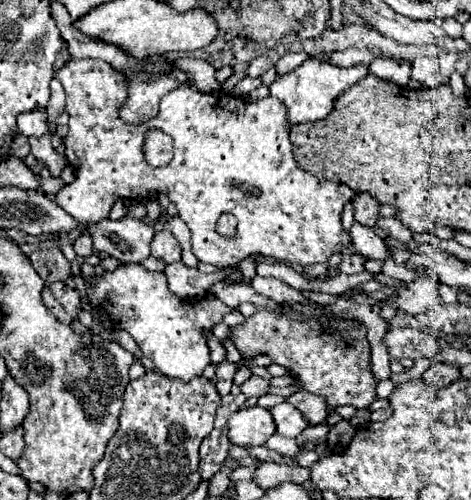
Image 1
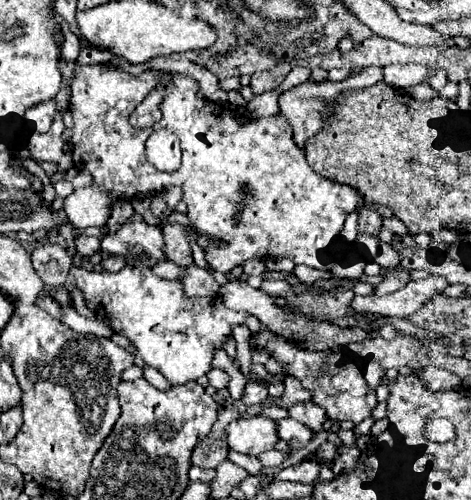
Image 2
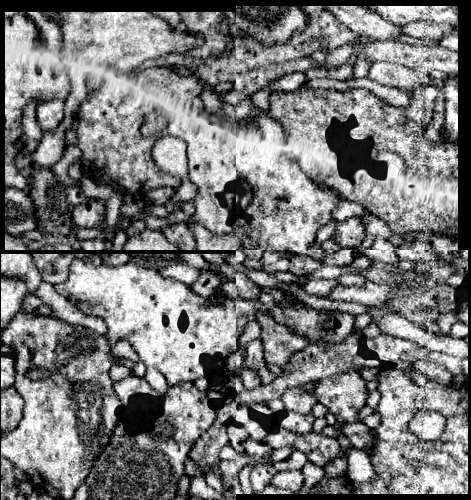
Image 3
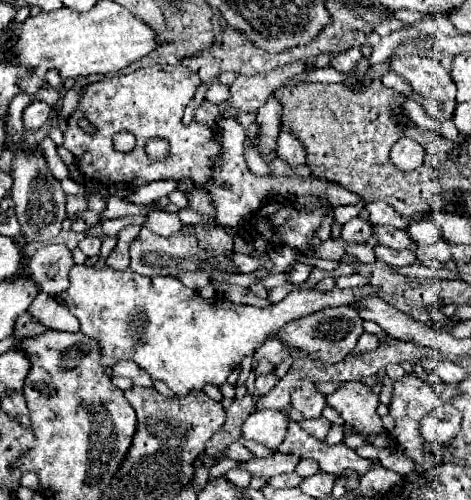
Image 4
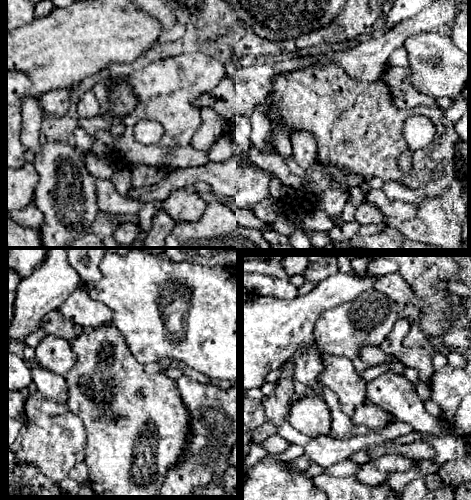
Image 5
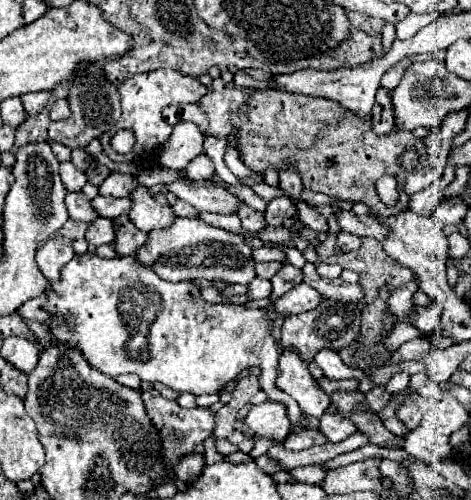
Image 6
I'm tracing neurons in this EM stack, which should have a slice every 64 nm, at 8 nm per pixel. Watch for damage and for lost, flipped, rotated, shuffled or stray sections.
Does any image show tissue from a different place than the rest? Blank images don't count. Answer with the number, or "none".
none

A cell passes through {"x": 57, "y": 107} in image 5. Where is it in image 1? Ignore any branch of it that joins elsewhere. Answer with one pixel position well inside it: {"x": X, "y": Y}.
{"x": 31, "y": 125}

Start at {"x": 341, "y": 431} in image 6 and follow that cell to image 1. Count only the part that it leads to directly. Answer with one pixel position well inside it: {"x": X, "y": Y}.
{"x": 290, "y": 424}

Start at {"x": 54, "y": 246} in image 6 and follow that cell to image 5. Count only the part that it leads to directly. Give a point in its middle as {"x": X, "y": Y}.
{"x": 85, "y": 256}

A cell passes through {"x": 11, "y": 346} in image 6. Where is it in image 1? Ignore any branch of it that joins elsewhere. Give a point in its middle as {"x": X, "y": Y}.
{"x": 15, "y": 404}

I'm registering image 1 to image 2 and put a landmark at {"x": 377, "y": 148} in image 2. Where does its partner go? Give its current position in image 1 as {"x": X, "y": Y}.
{"x": 365, "y": 141}

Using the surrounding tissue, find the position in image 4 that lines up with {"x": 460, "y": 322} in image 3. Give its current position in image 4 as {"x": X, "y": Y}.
{"x": 467, "y": 318}

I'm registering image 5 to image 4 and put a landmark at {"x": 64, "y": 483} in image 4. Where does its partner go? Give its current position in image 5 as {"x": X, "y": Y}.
{"x": 111, "y": 476}

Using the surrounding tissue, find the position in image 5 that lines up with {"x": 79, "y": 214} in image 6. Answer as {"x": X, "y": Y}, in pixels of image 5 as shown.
{"x": 108, "y": 207}

